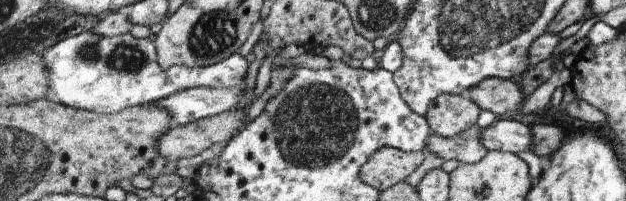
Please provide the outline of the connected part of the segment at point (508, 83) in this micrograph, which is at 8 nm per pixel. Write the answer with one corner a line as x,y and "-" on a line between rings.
489,77
467,94
483,109
495,112
499,117
513,117
525,100
518,81

